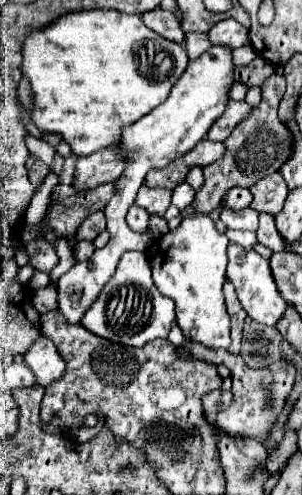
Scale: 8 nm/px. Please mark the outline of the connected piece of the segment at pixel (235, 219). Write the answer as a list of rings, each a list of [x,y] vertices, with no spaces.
[[[251,207],[241,209],[241,211],[221,209],[221,221],[223,221],[229,229],[249,229],[249,231],[257,231],[259,213],[253,211]]]

